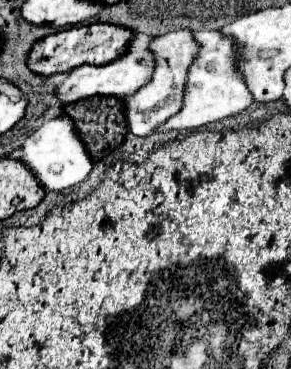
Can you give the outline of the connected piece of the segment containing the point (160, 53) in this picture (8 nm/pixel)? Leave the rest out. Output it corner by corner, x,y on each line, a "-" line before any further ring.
178,30
178,32
168,32
164,36
156,36
150,42
148,50
152,52
154,58
152,78
138,92
122,98
126,124
134,136
152,134
152,128
156,128
160,120
168,120
172,112
180,110
180,100
184,96
184,72
188,72
188,64
192,64
192,56
196,56
196,46
190,30

